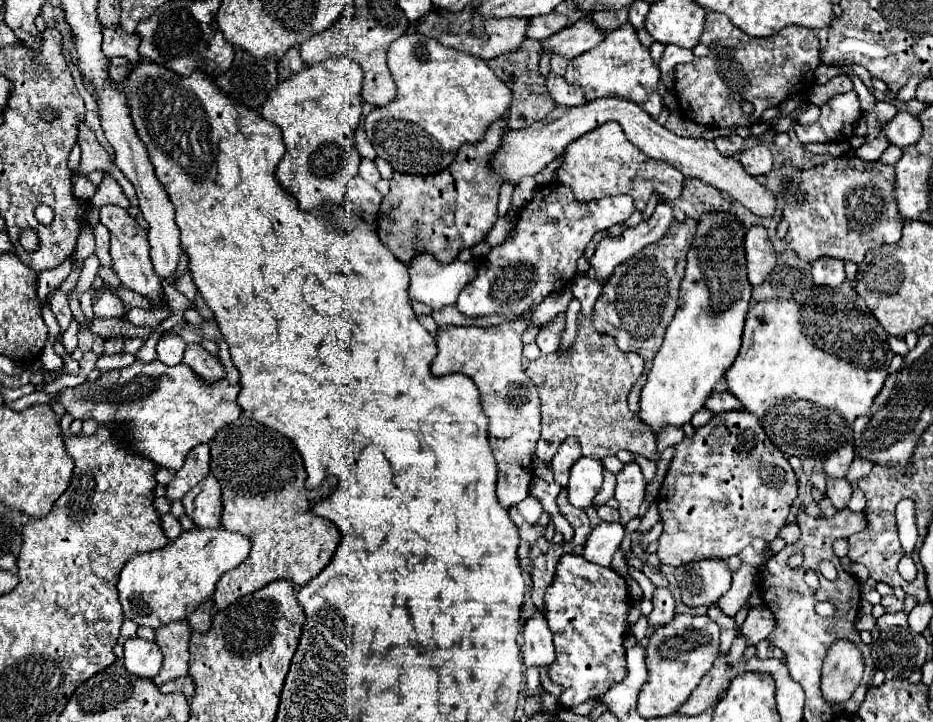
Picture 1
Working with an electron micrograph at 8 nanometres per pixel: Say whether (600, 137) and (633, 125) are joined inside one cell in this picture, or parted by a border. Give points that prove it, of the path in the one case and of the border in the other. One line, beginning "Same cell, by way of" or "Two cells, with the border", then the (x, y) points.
Two cells, with the border (573, 141), (608, 121), (615, 121), (621, 125), (626, 137), (640, 151), (643, 151)

